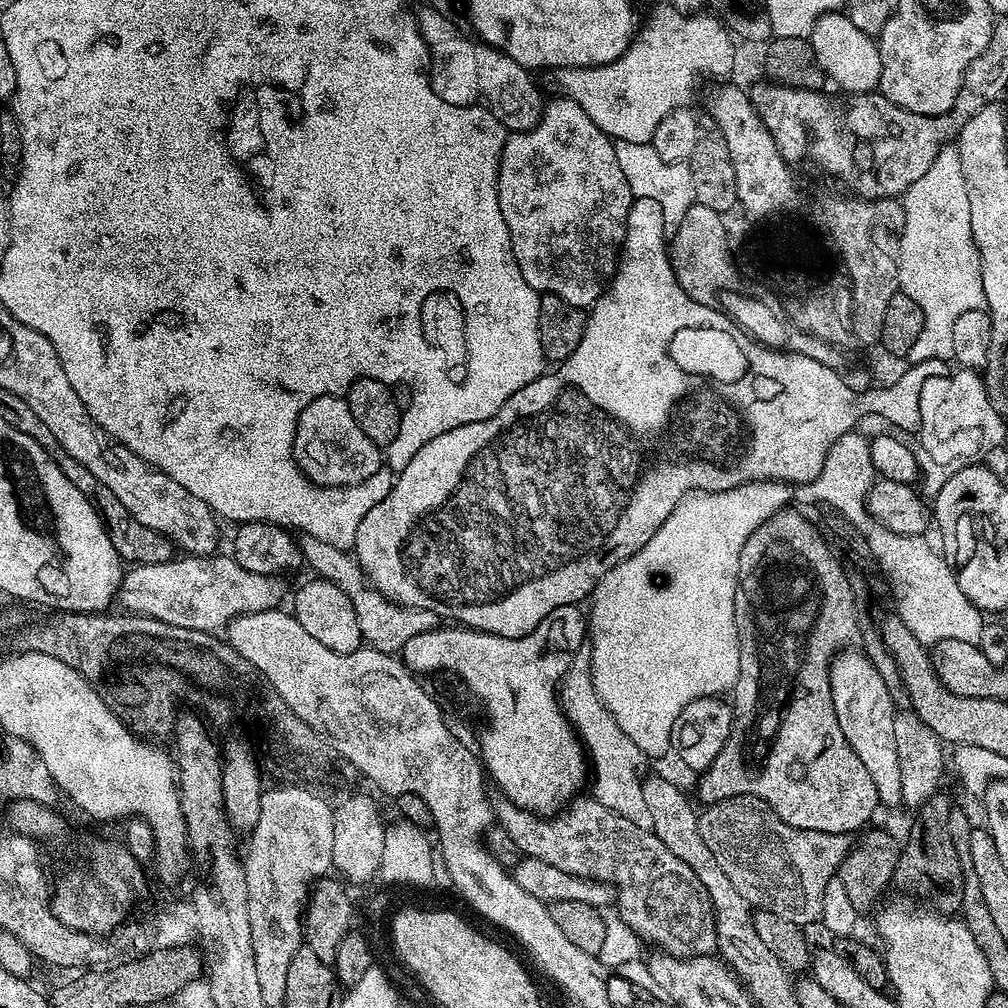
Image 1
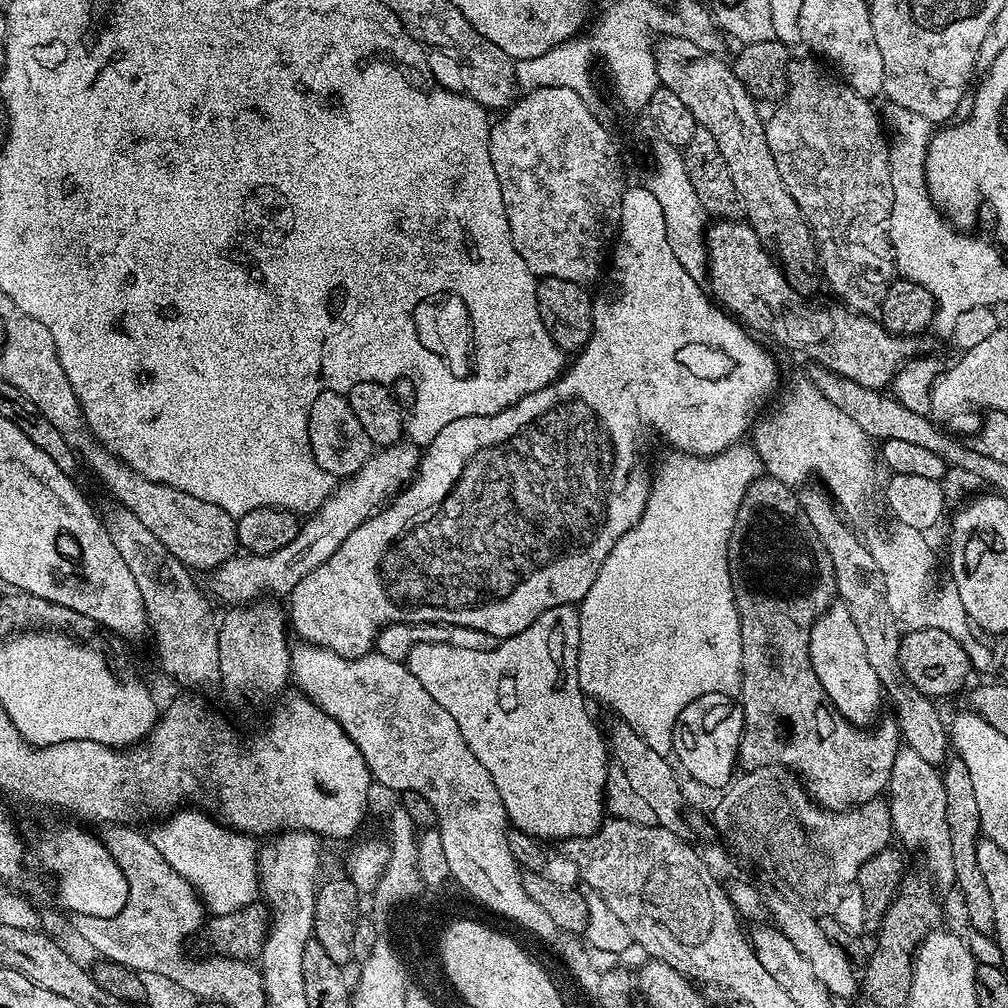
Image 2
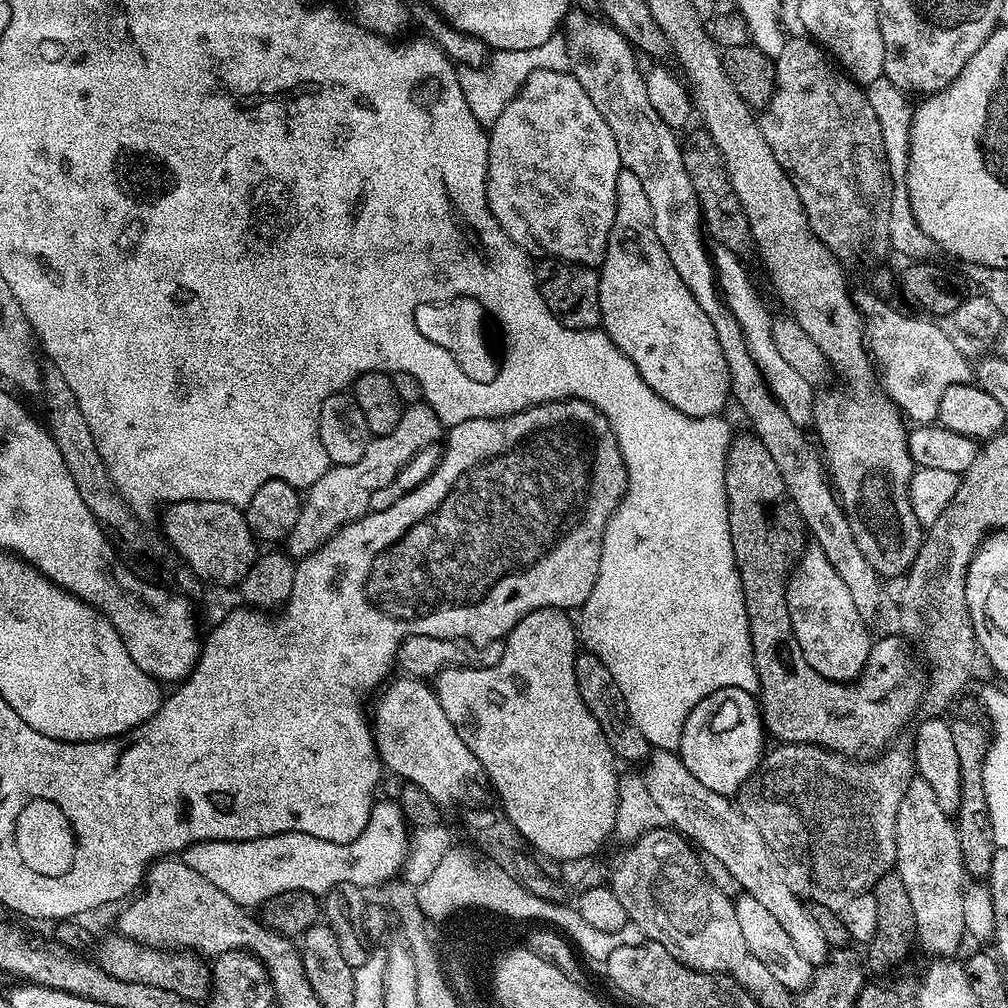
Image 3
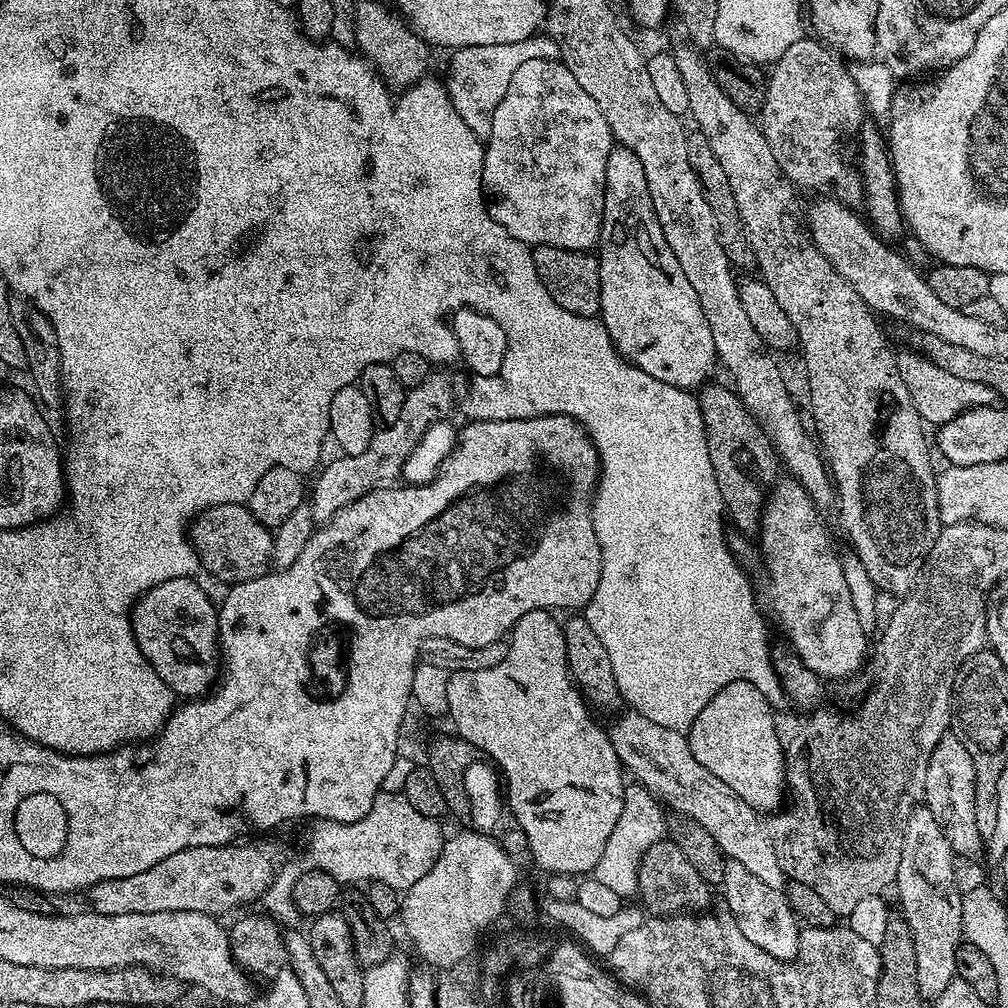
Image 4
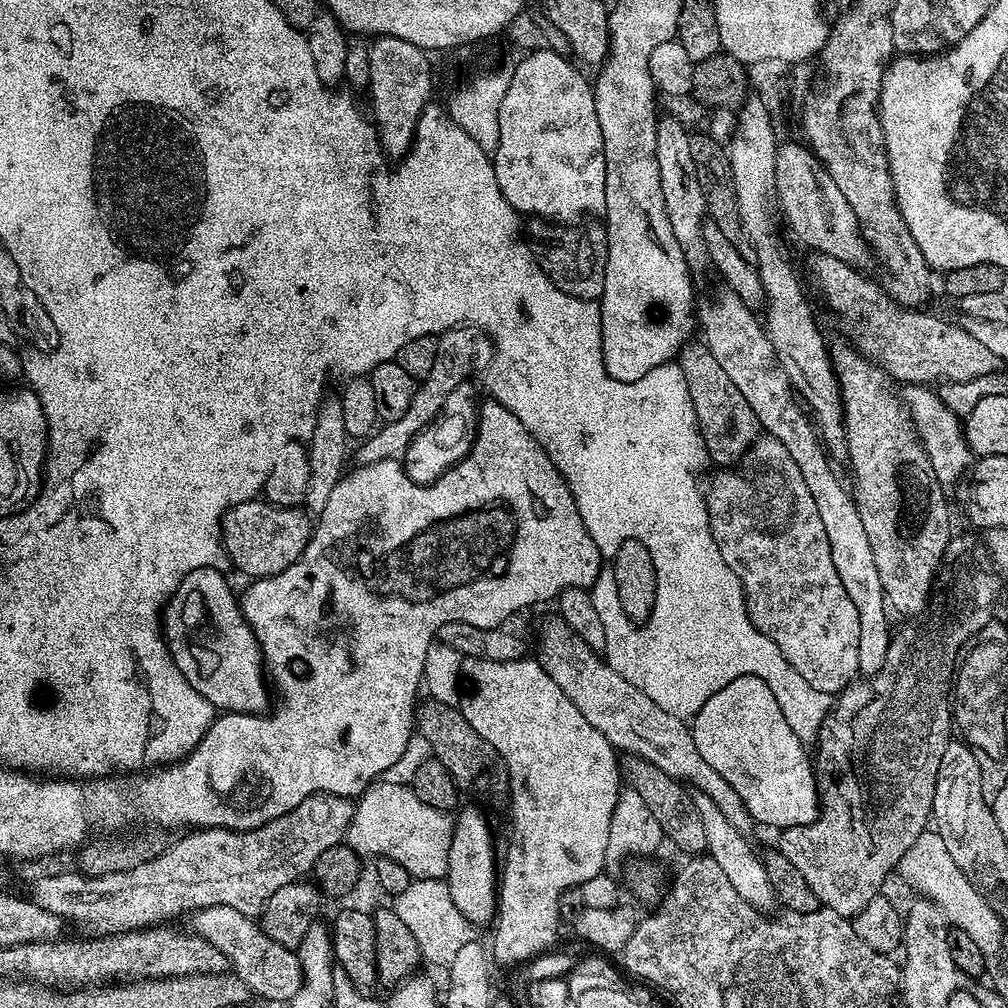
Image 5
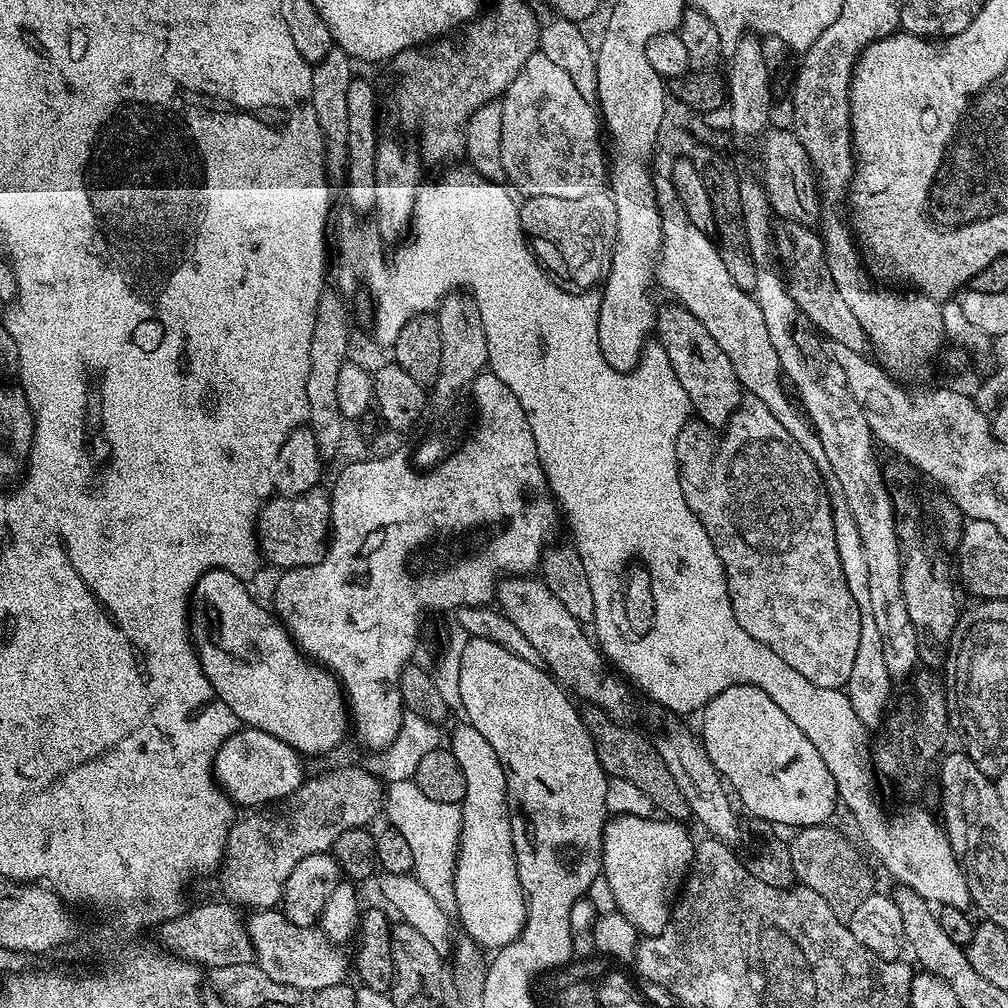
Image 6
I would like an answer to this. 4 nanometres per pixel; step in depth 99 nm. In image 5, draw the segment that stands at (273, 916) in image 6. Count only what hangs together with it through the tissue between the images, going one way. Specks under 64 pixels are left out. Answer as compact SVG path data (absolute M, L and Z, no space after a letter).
M210 906L191 913L190 920L195 935L201 936L219 955L221 952L232 963L231 971L244 983L251 995L253 992L264 1000L288 1002L298 994L304 978L297 953L269 938L253 917L242 914L231 906Z

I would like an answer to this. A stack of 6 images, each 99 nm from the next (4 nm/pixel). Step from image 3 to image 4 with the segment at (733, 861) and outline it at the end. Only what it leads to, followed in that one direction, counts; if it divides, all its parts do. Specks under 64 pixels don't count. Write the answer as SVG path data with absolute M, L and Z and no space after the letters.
M628 710L625 713L625 716L618 717L613 722L612 728L610 727L612 745L621 765L631 775L633 772L636 775L633 777L643 784L665 809L671 810L675 815L685 816L698 822L698 826L702 826L702 830L706 830L706 834L710 834L710 838L714 838L714 842L718 842L721 852L727 859L742 862L742 866L746 866L746 870L750 870L750 874L754 874L754 878L762 878L762 882L766 882L766 886L783 889L786 877L774 854L774 846L768 837L768 830L761 813L746 802L742 802L742 798L738 798L738 794L734 794L734 790L730 790L730 786L726 786L726 782L722 782L722 778L714 778L714 774L710 774L710 770L706 770L706 766L702 766L702 762L698 762L698 758L694 758L685 733L678 730L666 730L666 726L658 726L658 722L650 722L650 718L642 718L637 712Z

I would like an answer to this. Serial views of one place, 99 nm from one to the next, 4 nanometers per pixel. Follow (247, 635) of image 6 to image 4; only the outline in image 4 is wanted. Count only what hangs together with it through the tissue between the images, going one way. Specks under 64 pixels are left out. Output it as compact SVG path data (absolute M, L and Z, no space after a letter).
M192 576L170 578L170 582L162 582L150 589L136 601L131 618L134 638L142 654L150 662L150 666L154 666L158 678L162 678L162 682L166 682L166 686L170 686L177 697L203 697L217 683L218 673L222 668L218 608L214 600L212 604L211 598L200 589L196 578Z

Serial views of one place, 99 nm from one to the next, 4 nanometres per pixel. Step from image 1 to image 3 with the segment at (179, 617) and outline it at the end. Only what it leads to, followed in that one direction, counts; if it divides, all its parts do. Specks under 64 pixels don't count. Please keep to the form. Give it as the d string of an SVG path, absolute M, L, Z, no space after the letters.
M421 402L407 405L398 426L394 426L394 430L385 436L372 436L358 462L328 467L326 474L322 474L322 478L318 478L318 482L306 490L298 522L294 522L294 530L290 530L286 541L288 555L293 558L309 556L317 552L341 528L368 515L373 507L372 499L383 488L391 489L403 467L424 447L435 445L441 436L441 417L434 415L427 404Z

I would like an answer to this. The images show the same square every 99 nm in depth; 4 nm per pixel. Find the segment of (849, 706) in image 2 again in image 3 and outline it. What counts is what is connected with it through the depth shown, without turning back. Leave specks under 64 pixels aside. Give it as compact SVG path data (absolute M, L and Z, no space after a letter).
M815 546L805 547L798 563L794 568L794 579L788 585L788 609L790 610L790 622L794 634L798 638L798 646L802 646L806 662L818 670L828 680L837 682L851 682L860 675L866 666L866 658L872 649L873 637L868 636L869 625L858 614L858 606L854 606L854 597L850 594L846 582L834 566L822 554L822 550Z

